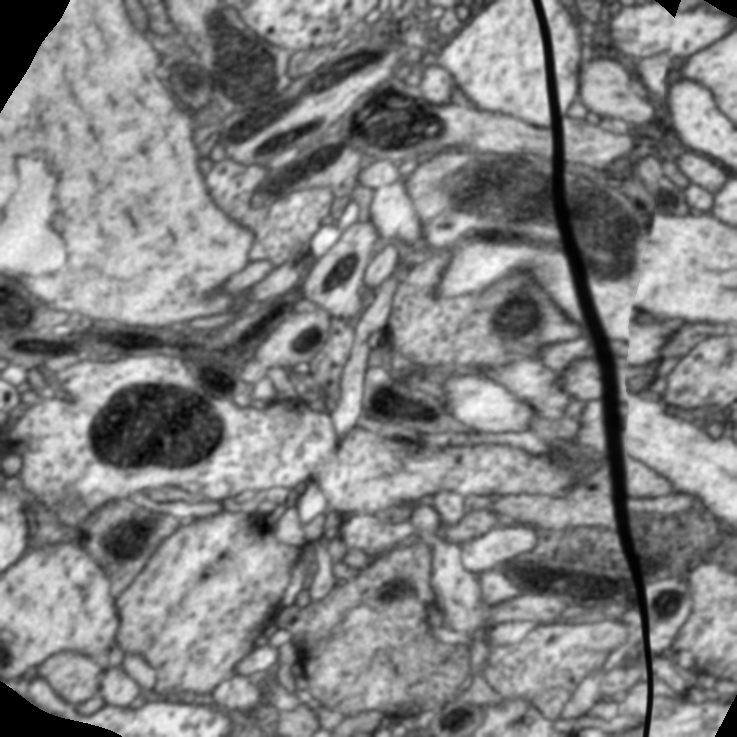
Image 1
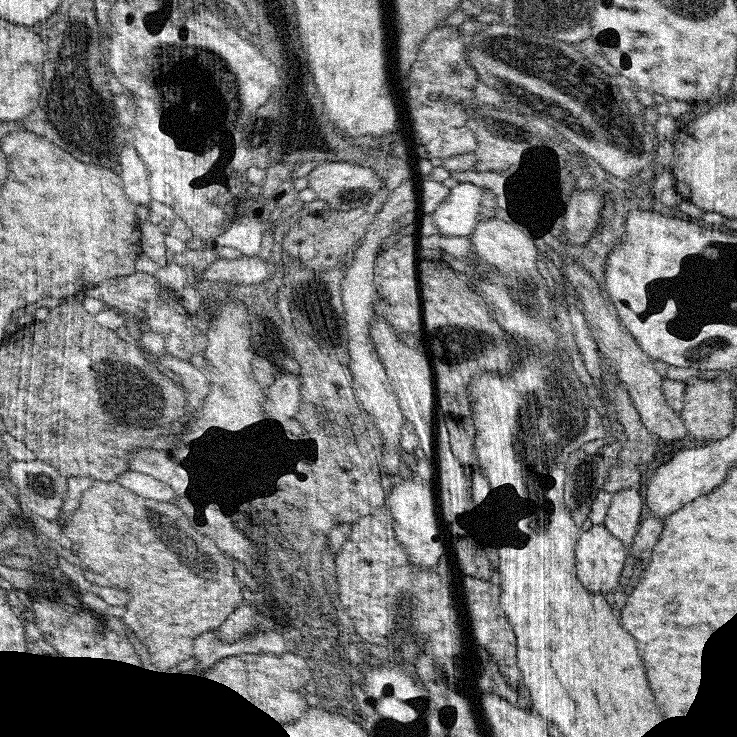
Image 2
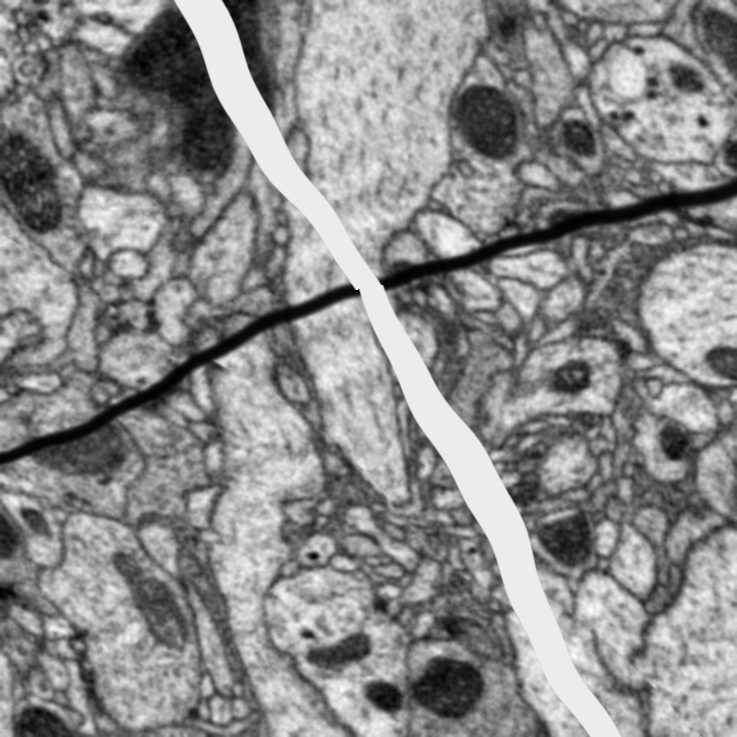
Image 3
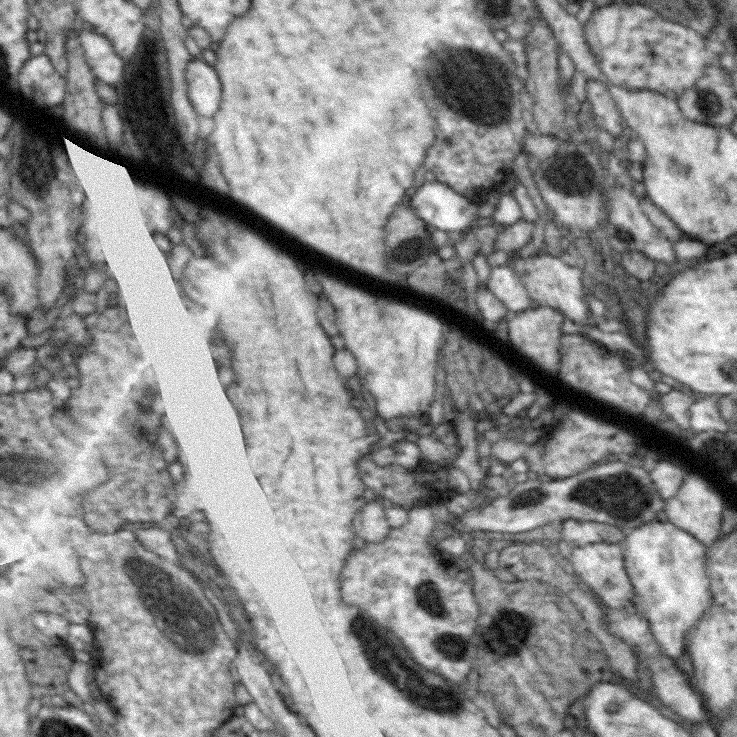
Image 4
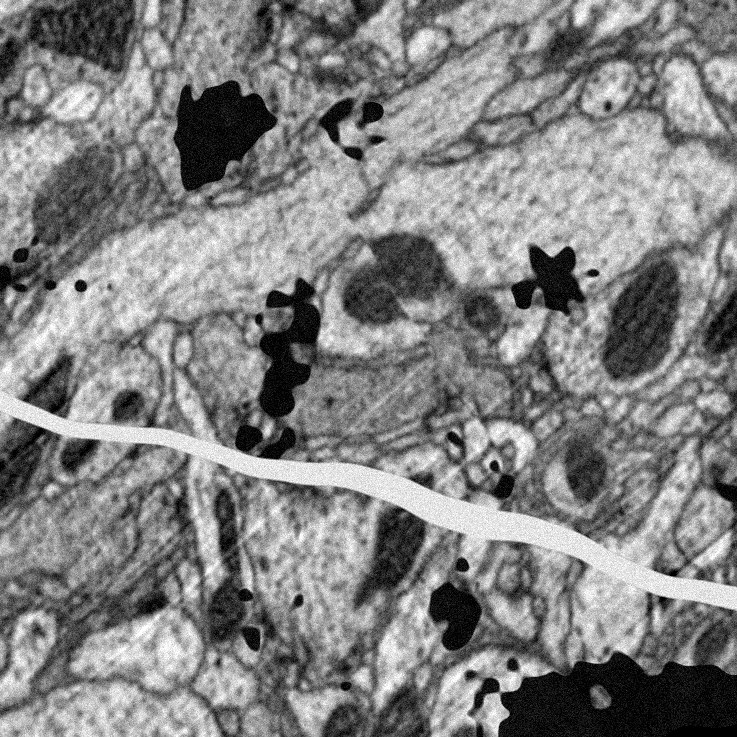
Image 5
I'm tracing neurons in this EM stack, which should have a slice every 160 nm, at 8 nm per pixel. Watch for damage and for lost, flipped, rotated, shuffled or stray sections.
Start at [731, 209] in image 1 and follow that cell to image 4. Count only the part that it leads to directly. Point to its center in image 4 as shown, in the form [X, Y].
[667, 568]

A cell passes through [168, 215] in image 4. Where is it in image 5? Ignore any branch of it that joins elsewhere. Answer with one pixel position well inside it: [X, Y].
[427, 45]

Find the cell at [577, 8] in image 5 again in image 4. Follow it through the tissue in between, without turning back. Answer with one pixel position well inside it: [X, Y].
[100, 53]

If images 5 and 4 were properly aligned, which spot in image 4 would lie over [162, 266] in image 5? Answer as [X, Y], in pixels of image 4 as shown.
[297, 510]

